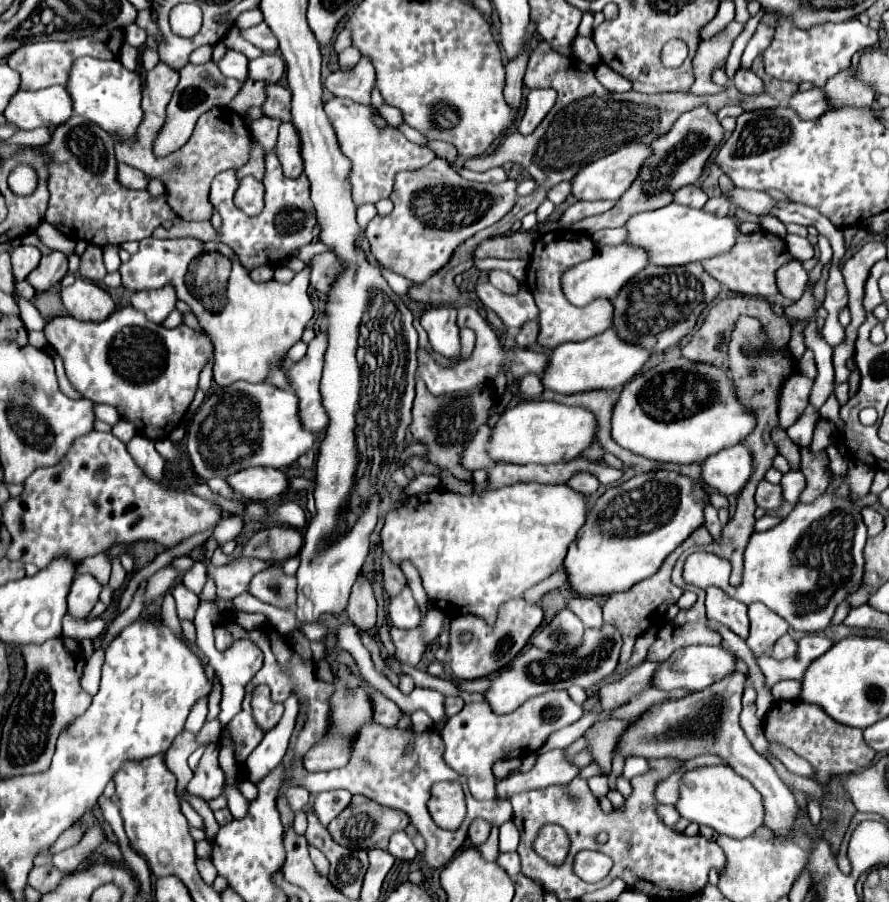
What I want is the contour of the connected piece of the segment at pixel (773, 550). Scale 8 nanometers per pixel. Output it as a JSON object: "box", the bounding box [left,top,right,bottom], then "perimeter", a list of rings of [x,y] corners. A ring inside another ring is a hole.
{"box":[724,469,868,631],"perimeter":[[[828,469],[828,475],[830,475],[830,485],[818,499],[814,499],[812,503],[798,503],[782,523],[778,523],[776,527],[768,531],[750,535],[748,545],[744,549],[742,583],[738,587],[724,589],[732,599],[740,603],[750,605],[754,601],[760,601],[768,605],[774,613],[786,619],[788,625],[794,627],[796,631],[826,629],[832,621],[832,615],[838,603],[844,601],[862,583],[862,573],[864,573],[862,549],[868,539],[866,525],[862,521],[860,507],[836,495],[836,489],[844,483],[844,477],[834,475],[830,469]]]}

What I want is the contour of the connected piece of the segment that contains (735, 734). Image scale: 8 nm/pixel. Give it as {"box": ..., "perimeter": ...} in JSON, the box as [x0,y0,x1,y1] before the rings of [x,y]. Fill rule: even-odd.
{"box":[618,673,798,841],"perimeter":[[[736,673],[684,699],[652,705],[632,727],[626,729],[618,749],[622,751],[624,759],[630,755],[638,755],[644,759],[654,759],[654,757],[676,759],[676,755],[680,755],[680,759],[692,759],[706,753],[722,757],[736,773],[752,781],[754,787],[764,795],[764,809],[768,811],[766,827],[776,835],[776,839],[788,841],[794,833],[798,805],[794,801],[792,791],[776,775],[774,767],[752,749],[750,741],[746,739],[738,723],[738,715],[742,711],[740,699],[742,699],[744,683],[746,677],[742,673]]]}

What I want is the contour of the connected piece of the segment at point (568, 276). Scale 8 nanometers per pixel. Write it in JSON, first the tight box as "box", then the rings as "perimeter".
{"box":[562,243,648,305],"perimeter":[[[630,243],[604,247],[604,251],[598,251],[592,259],[588,259],[564,273],[564,279],[562,279],[564,295],[574,305],[588,305],[596,297],[614,299],[618,295],[620,287],[628,279],[632,279],[632,275],[636,275],[636,271],[642,271],[646,265],[648,265],[648,251],[644,251],[642,247],[636,247]]]}

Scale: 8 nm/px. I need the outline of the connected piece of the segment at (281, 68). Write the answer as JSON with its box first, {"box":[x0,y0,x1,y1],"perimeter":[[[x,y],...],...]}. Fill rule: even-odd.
{"box":[250,53,286,83],"perimeter":[[[266,53],[258,59],[252,59],[250,65],[250,79],[258,79],[258,81],[270,81],[270,83],[278,83],[286,71],[286,63],[280,55],[276,53]]]}

